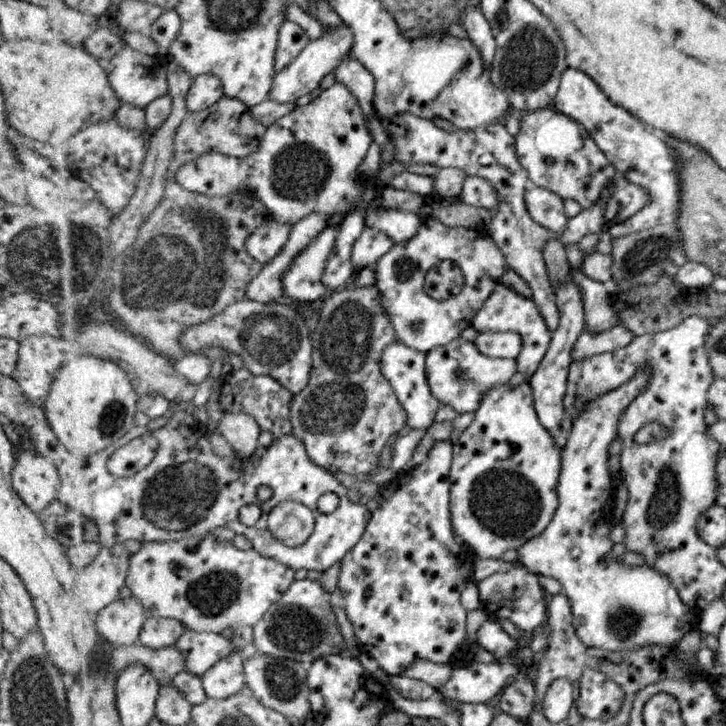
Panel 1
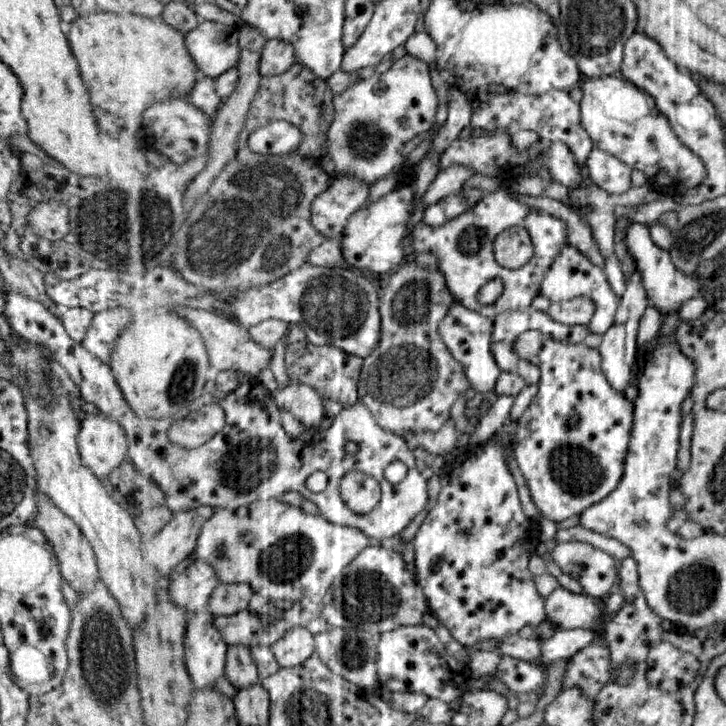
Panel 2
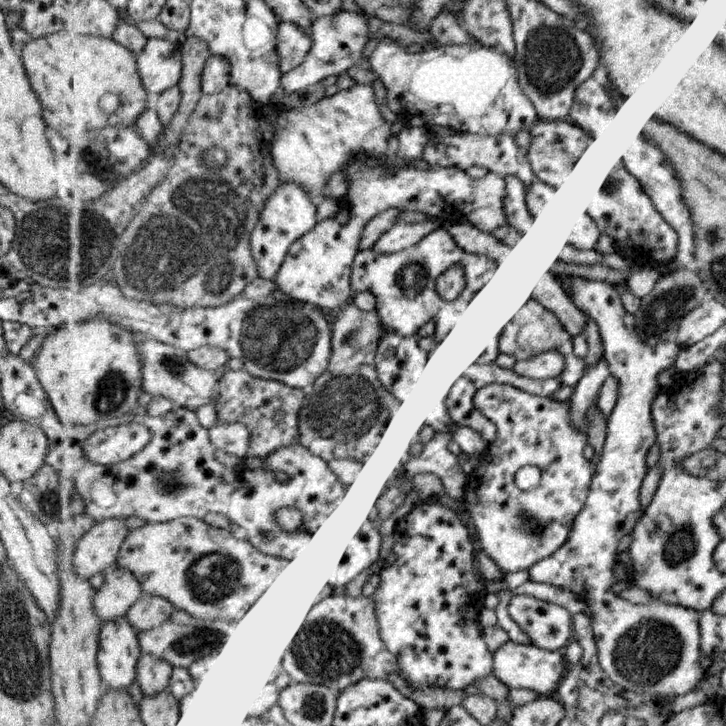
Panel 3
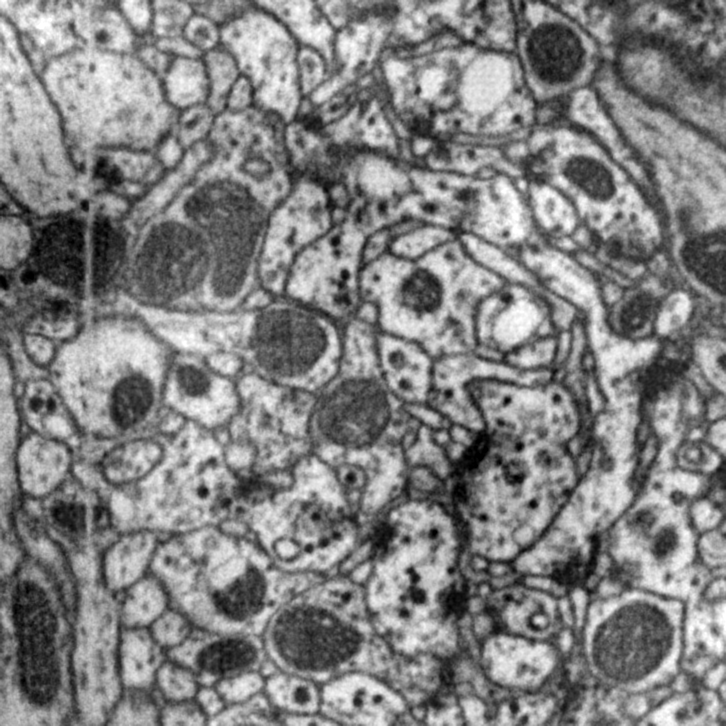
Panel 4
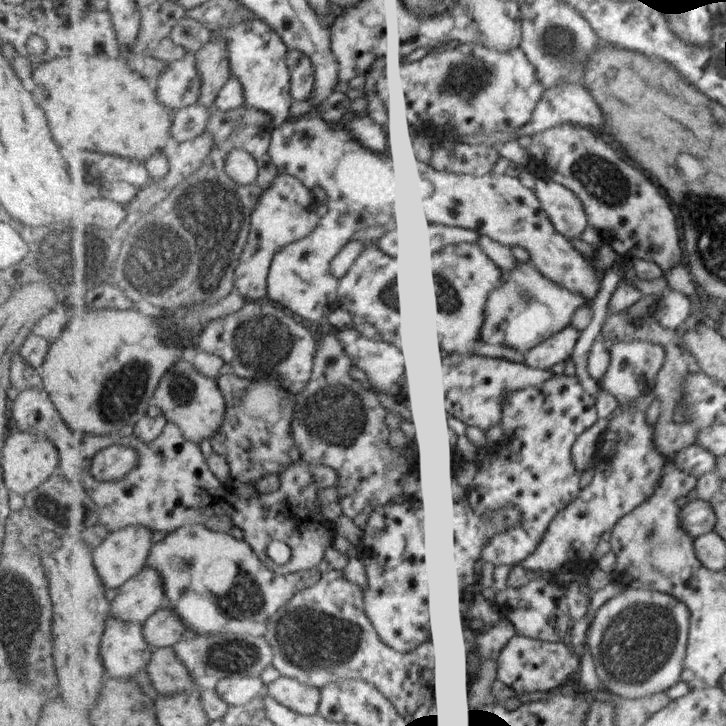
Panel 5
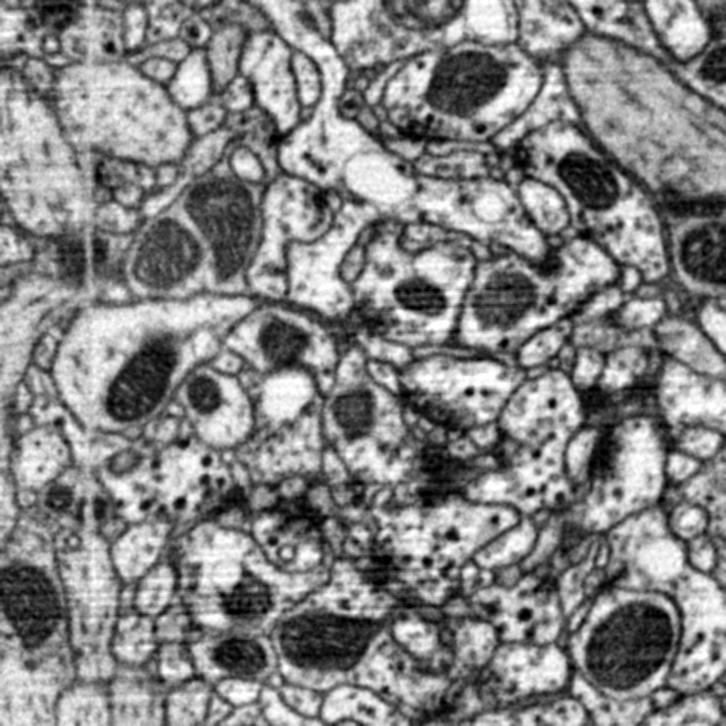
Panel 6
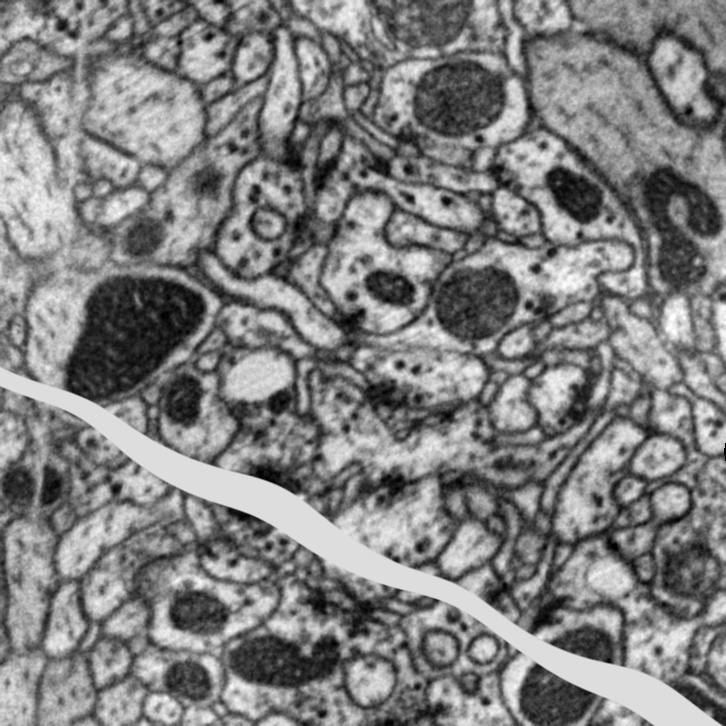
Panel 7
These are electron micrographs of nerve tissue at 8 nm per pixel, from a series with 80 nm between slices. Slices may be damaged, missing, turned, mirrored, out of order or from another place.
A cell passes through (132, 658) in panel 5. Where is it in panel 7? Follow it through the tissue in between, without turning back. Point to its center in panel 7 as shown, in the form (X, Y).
(68, 623)

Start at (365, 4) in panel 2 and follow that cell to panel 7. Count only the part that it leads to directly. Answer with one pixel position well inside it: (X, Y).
(315, 67)

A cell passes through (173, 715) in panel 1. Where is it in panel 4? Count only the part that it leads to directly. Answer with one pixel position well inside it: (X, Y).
(178, 684)

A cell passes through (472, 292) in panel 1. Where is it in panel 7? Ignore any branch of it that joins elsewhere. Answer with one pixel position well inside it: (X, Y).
(382, 287)

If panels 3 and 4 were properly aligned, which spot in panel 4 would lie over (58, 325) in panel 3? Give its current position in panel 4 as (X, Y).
(76, 337)

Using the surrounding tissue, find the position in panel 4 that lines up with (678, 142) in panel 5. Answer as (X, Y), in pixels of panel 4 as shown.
(668, 143)

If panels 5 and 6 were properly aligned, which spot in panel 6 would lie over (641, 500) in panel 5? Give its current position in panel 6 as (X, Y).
(639, 500)

